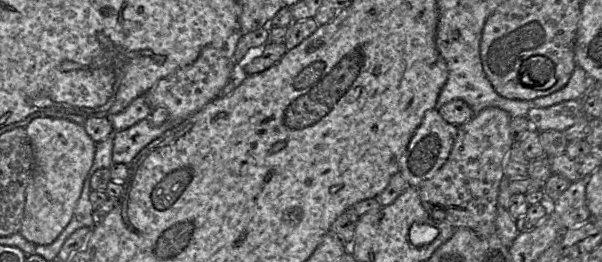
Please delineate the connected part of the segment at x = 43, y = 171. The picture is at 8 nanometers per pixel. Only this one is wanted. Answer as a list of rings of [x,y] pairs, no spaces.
[[[50,116],[32,119],[25,129],[33,148],[34,167],[26,188],[24,217],[19,234],[34,245],[49,245],[72,219],[94,161],[96,143],[82,125]]]

